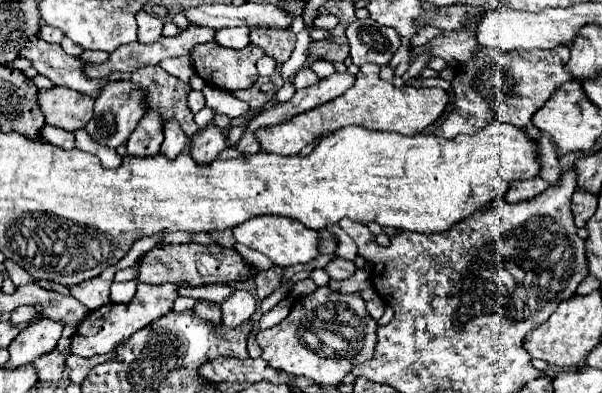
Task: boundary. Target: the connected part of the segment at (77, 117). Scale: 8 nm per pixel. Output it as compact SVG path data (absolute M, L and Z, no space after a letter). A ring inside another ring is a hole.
M54 86L52 90L40 90L40 106L46 116L46 124L62 130L80 130L94 114L94 98L86 98L70 88Z

